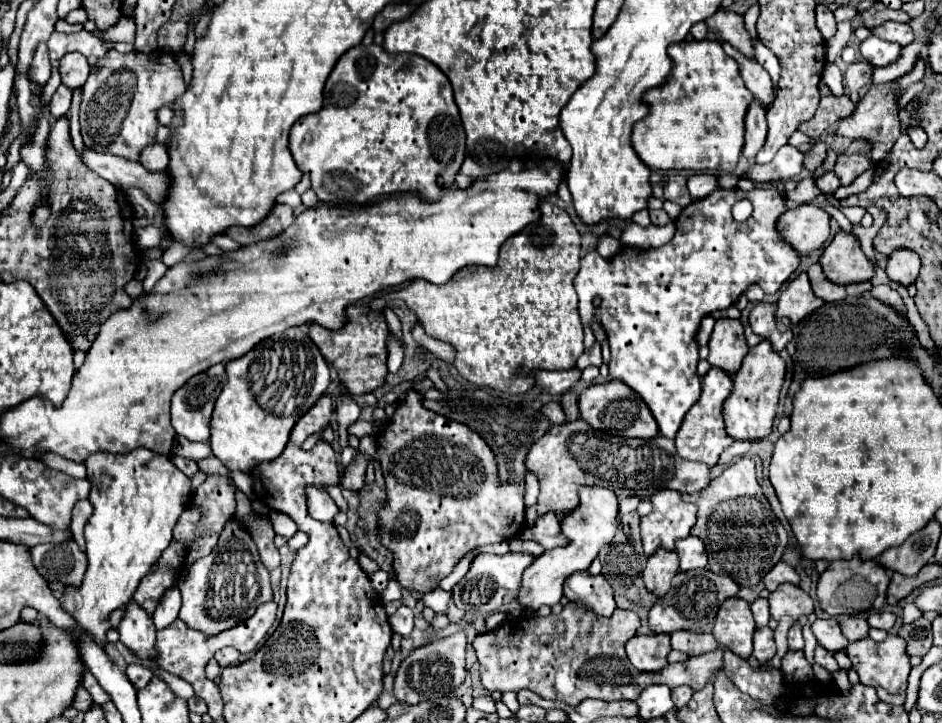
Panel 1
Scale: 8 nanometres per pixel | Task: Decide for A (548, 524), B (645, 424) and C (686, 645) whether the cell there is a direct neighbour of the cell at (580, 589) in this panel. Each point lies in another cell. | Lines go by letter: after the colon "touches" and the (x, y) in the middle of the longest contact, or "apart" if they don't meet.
A: apart
B: apart
C: apart

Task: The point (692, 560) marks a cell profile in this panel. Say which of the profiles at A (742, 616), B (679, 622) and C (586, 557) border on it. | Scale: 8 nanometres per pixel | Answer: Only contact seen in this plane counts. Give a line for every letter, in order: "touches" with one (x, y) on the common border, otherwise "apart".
A: apart
B: touches (693, 569)
C: apart

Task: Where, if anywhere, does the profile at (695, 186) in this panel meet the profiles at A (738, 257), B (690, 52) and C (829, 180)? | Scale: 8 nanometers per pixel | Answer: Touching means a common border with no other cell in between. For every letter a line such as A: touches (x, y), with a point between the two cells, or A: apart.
A: touches (706, 196)
B: touches (707, 171)
C: apart

